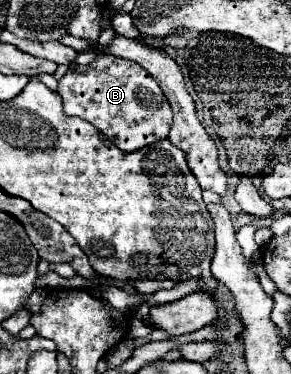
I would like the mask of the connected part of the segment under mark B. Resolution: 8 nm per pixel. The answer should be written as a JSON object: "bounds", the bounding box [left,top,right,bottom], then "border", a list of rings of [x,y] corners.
{"bounds":[58,53,172,153],"border":[[[102,53],[90,65],[78,65],[58,81],[58,93],[64,101],[64,113],[92,123],[124,153],[142,149],[154,141],[166,139],[172,125],[172,109],[162,89],[138,63]]]}

